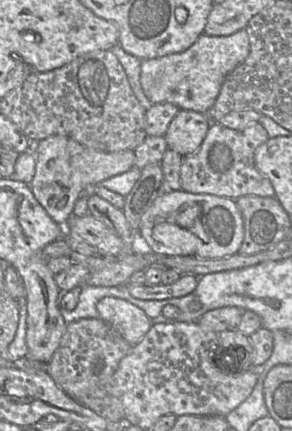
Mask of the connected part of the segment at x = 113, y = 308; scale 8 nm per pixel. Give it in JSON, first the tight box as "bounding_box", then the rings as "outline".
{"bounding_box":[96,297,151,346],"outline":[[[104,297],[96,304],[99,318],[115,328],[120,335],[134,346],[151,328],[151,319],[146,313],[127,300]]]}

